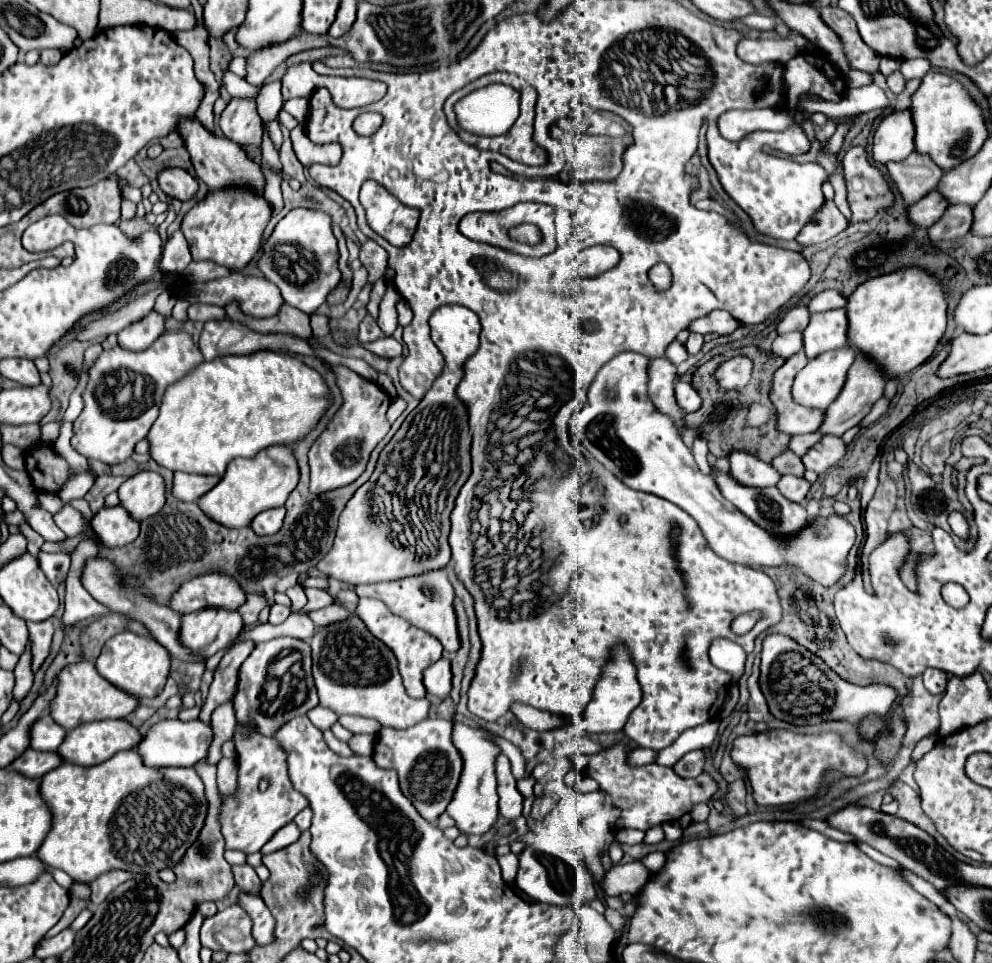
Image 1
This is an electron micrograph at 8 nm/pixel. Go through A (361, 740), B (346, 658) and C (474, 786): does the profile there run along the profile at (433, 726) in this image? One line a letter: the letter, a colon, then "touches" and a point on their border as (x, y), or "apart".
A: touches (372, 746)
B: touches (406, 727)
C: touches (462, 766)

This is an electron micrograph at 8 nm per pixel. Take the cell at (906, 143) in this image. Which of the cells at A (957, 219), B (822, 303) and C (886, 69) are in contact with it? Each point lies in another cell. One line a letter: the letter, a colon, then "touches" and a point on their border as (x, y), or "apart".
A: apart
B: apart
C: apart

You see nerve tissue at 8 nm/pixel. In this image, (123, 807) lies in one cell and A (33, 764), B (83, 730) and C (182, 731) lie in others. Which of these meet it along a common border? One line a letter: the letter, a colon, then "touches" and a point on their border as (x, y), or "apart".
A: touches (51, 769)
B: touches (98, 763)
C: touches (159, 767)

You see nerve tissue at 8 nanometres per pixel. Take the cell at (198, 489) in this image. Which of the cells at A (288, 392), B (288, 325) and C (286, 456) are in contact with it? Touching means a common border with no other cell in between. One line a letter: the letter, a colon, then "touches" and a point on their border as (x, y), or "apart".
A: touches (197, 473)
B: apart
C: touches (210, 489)

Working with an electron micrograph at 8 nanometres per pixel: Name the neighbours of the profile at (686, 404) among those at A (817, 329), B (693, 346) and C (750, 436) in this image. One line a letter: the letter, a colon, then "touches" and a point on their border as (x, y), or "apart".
A: apart
B: apart
C: touches (699, 397)

